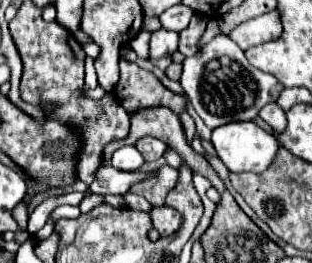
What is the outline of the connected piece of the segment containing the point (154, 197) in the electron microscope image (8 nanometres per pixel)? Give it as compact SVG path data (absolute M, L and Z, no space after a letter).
M163 165L155 169L153 177L131 185L129 193L143 195L153 207L161 207L165 203L165 195L175 187L175 183L177 183L177 169Z

